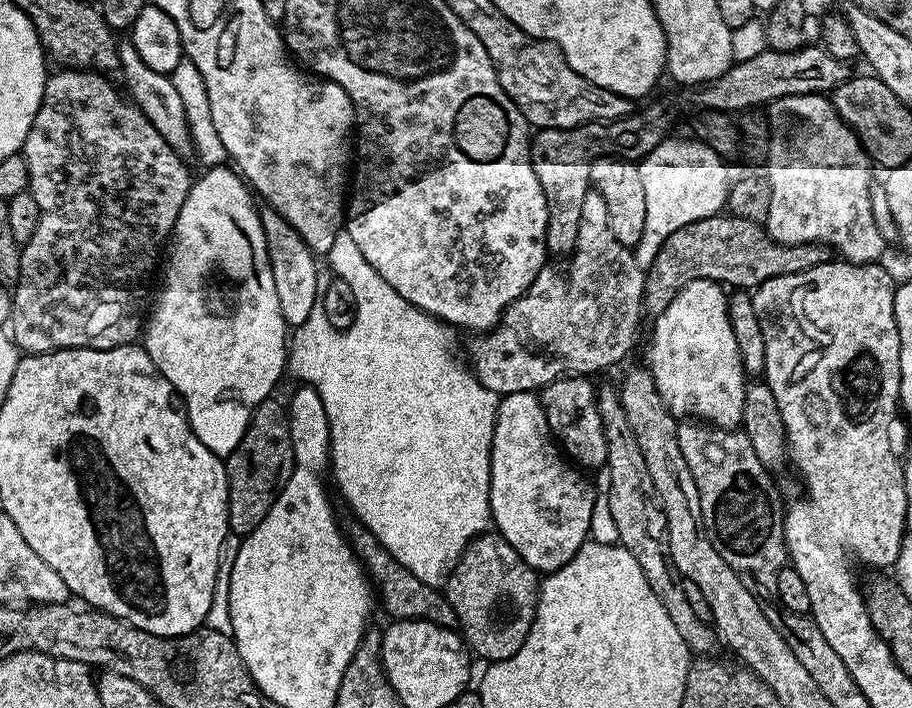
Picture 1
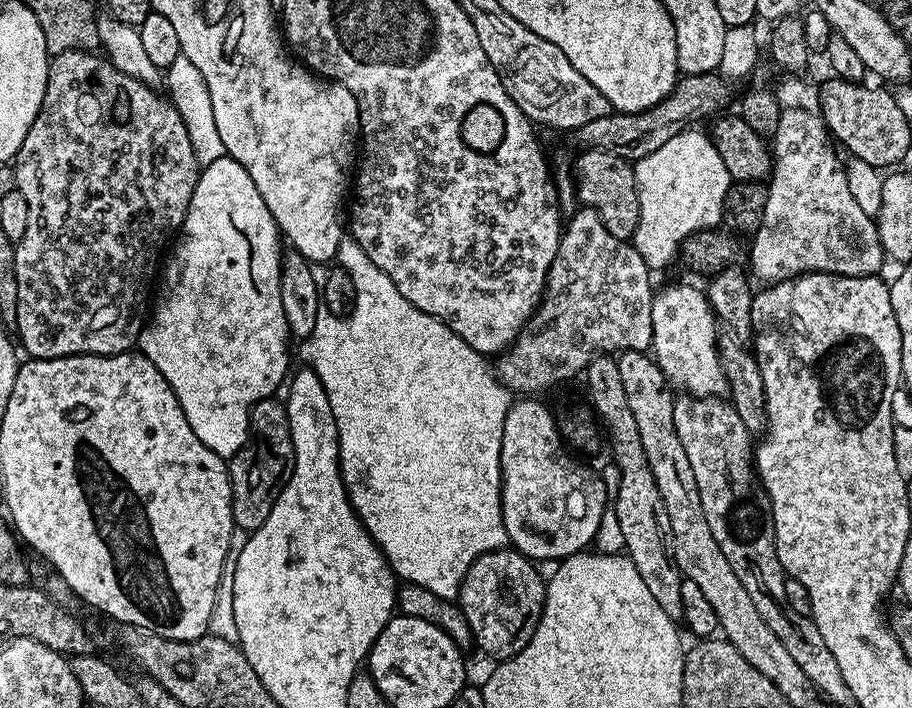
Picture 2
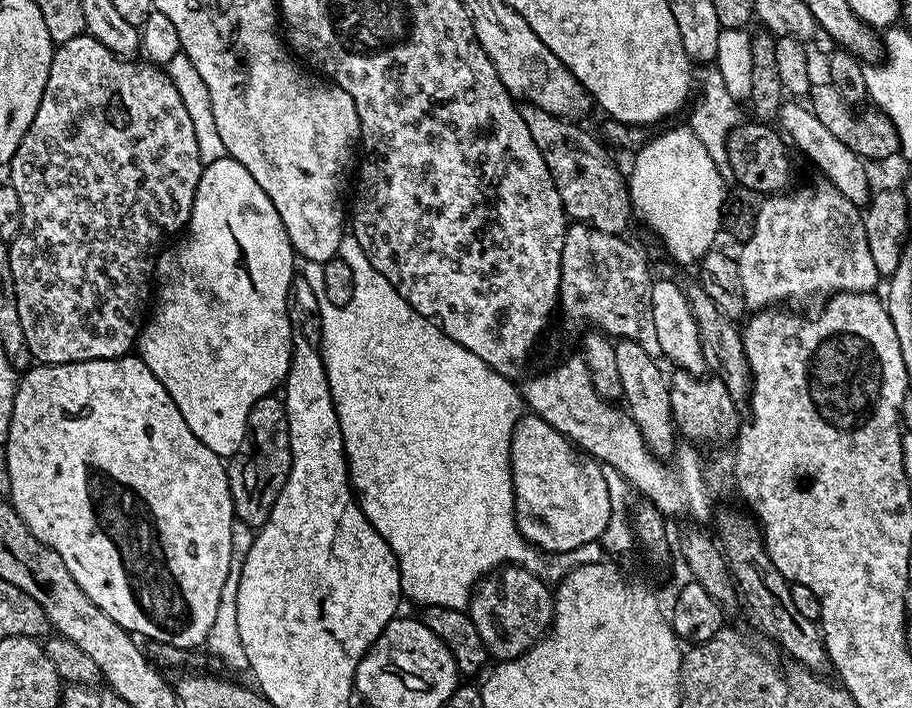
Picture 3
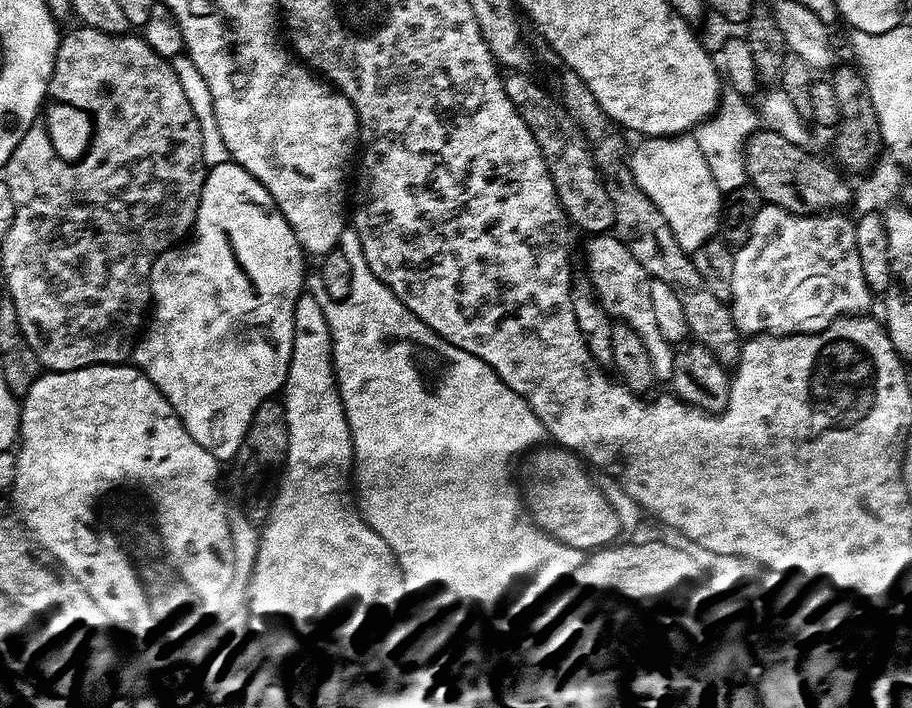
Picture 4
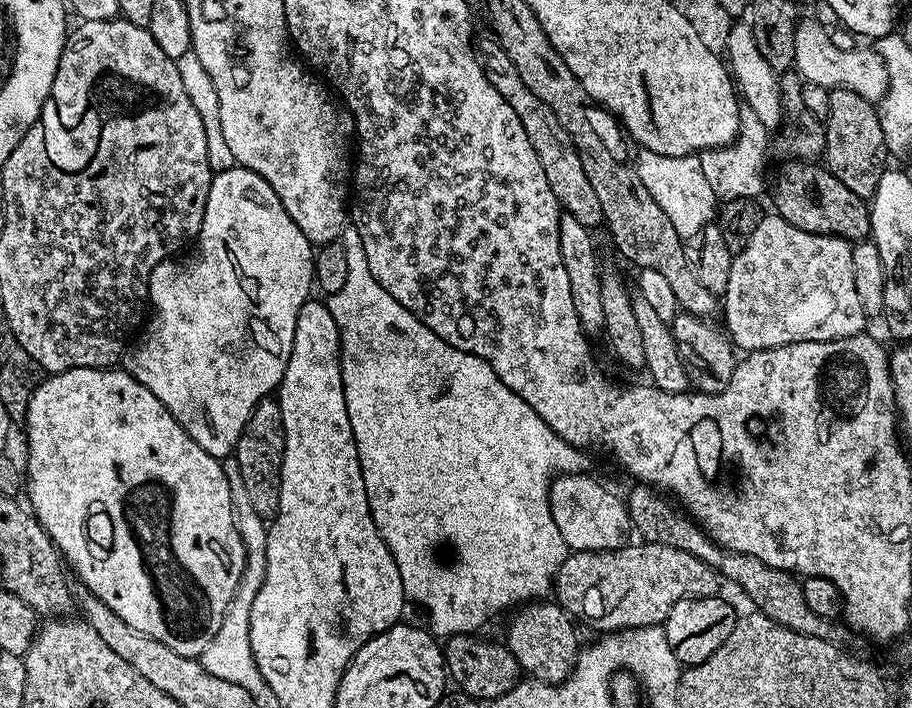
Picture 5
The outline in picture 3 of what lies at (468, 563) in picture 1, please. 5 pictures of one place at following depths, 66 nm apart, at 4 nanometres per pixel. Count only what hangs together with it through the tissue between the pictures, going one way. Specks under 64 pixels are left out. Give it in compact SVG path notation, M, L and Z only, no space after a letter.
M505 566L481 579L466 611L472 617L474 630L482 637L489 657L503 662L528 652L546 635L552 627L553 603L553 589L537 573L519 566Z

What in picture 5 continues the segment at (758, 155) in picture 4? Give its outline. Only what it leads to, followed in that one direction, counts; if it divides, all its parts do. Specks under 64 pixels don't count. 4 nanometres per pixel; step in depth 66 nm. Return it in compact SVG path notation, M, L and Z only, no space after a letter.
M792 160L785 164L788 165L781 170L780 177L770 184L772 204L776 207L773 208L775 215L781 216L798 230L817 232L823 236L840 236L849 242L869 239L872 231L872 213L869 201L865 197L854 194L854 190L849 190L842 182L838 182L838 178L834 178L834 174L830 174L823 163Z

